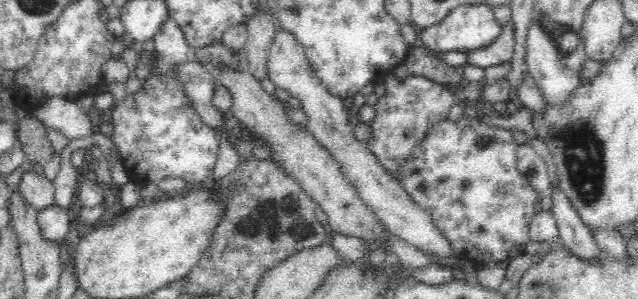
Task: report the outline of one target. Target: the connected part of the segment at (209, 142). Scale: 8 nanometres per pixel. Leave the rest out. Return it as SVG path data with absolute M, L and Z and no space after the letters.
M166 16L164 23L157 35L154 35L154 50L158 52L156 69L150 71L149 76L142 82L142 89L134 95L126 98L112 107L110 124L114 127L114 133L109 140L118 146L118 156L129 179L139 183L140 187L146 182L158 183L166 177L181 178L186 181L188 187L198 183L210 181L216 163L219 131L206 125L196 112L190 107L184 94L179 91L179 85L171 77L171 69L176 62L191 58L192 48L186 43L184 33L178 26L178 22L172 16Z

